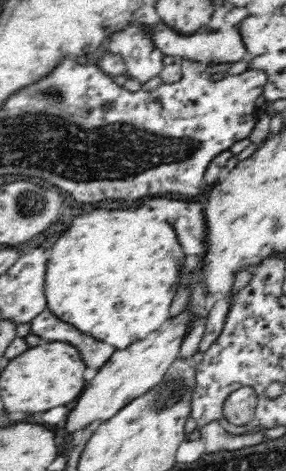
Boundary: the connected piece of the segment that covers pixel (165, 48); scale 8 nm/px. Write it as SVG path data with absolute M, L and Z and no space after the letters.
M166 24L148 25L152 29L152 43L158 47L166 56L175 56L177 61L191 60L192 62L205 62L205 64L224 64L224 62L240 62L242 58L249 57L242 41L242 35L238 28L229 28L224 30L210 31L202 28L200 31L185 35L178 33Z

